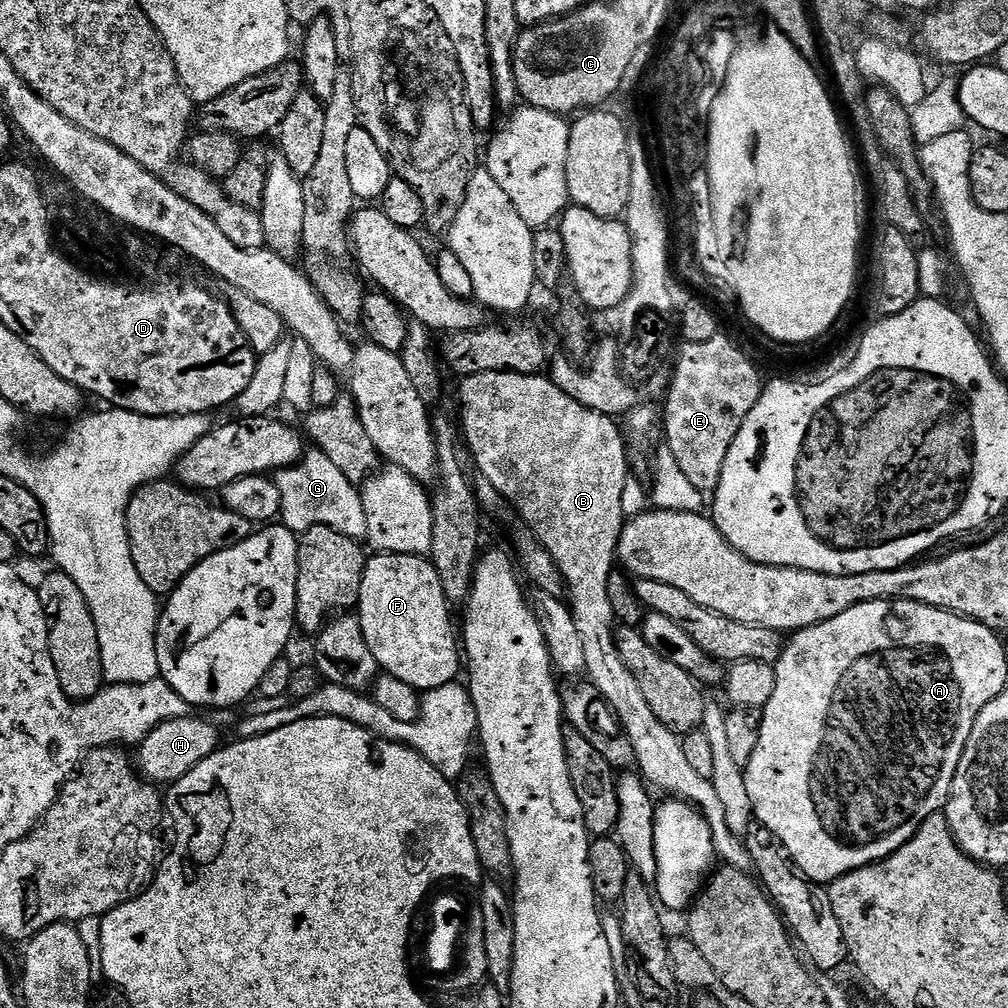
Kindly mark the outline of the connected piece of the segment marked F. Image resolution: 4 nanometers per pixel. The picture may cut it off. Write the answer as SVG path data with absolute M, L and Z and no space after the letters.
M376 554L365 563L358 615L366 646L370 646L370 654L374 654L387 675L398 678L398 682L414 686L421 694L453 683L459 677L456 675L462 672L462 648L457 633L456 636L452 633L452 616L448 611L450 605L431 559Z

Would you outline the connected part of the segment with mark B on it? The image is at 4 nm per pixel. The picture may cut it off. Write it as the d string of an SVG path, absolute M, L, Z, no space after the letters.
M487 372L486 374L474 374L473 376L463 377L459 381L460 384L460 410L464 414L464 424L462 423L462 435L466 441L466 447L470 453L471 459L480 467L479 471L494 486L494 490L498 490L508 499L508 503L515 508L517 514L522 517L530 526L530 530L538 538L538 542L542 542L542 546L546 546L546 550L550 550L550 558L554 558L554 562L560 571L560 577L563 578L566 585L566 600L572 610L572 617L578 626L578 635L582 637L582 647L586 653L587 679L594 685L599 692L599 699L608 703L612 707L614 715L620 719L622 732L627 736L630 744L634 748L636 755L636 765L639 775L653 789L661 788L662 791L668 792L669 797L683 800L692 805L696 811L706 818L706 822L712 831L714 838L714 846L716 847L716 855L727 867L742 868L745 870L752 868L752 859L748 853L748 845L739 835L731 832L726 824L726 815L723 809L721 799L718 798L717 791L714 790L711 780L702 778L691 768L686 762L686 754L682 754L683 739L677 733L671 732L666 726L662 726L662 722L658 722L658 718L654 718L654 710L650 710L650 705L646 703L646 697L642 695L642 686L638 686L638 678L634 678L634 674L626 666L626 662L622 660L622 654L618 652L616 645L616 628L617 618L610 610L610 593L607 592L606 586L610 574L614 570L618 557L616 547L620 541L620 535L626 523L626 517L622 512L622 490L625 489L626 480L630 475L628 469L628 452L624 449L624 436L620 433L620 428L615 419L611 416L604 416L600 412L590 410L586 406L582 406L574 398L570 398L570 394L566 394L562 390L558 390L558 386L554 386L551 378L544 374L533 374L531 376L523 376L520 372Z

